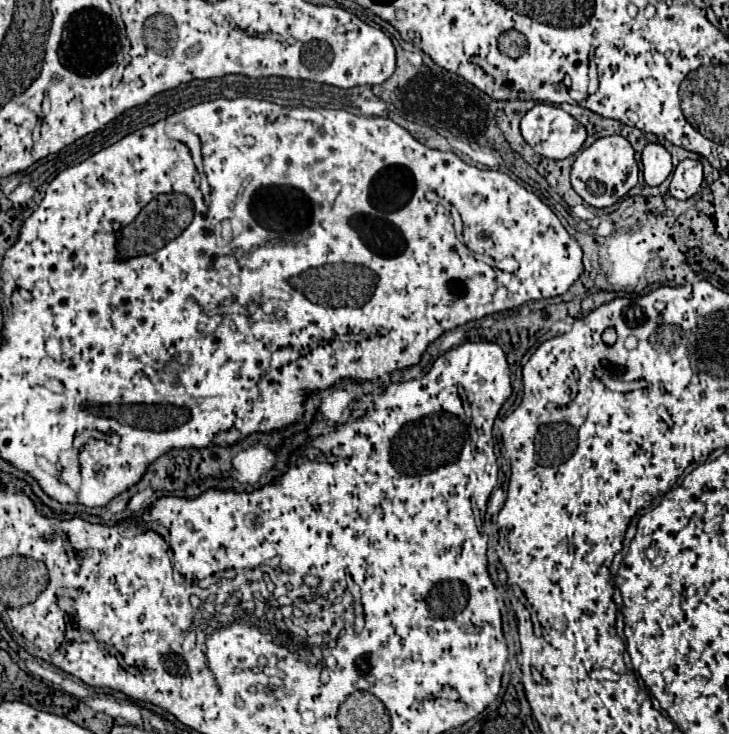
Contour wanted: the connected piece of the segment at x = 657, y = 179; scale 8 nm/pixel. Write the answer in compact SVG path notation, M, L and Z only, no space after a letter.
M648 142L644 146L642 166L644 166L644 182L648 186L660 186L674 170L670 152L660 142Z

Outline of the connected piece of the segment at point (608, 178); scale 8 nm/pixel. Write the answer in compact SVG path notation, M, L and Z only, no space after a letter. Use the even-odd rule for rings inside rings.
M606 136L579 152L571 169L570 182L576 194L586 204L594 208L608 208L608 206L614 206L620 198L624 198L636 186L638 173L639 167L634 160L634 150L630 142L622 136ZM618 162L626 166L620 166Z

